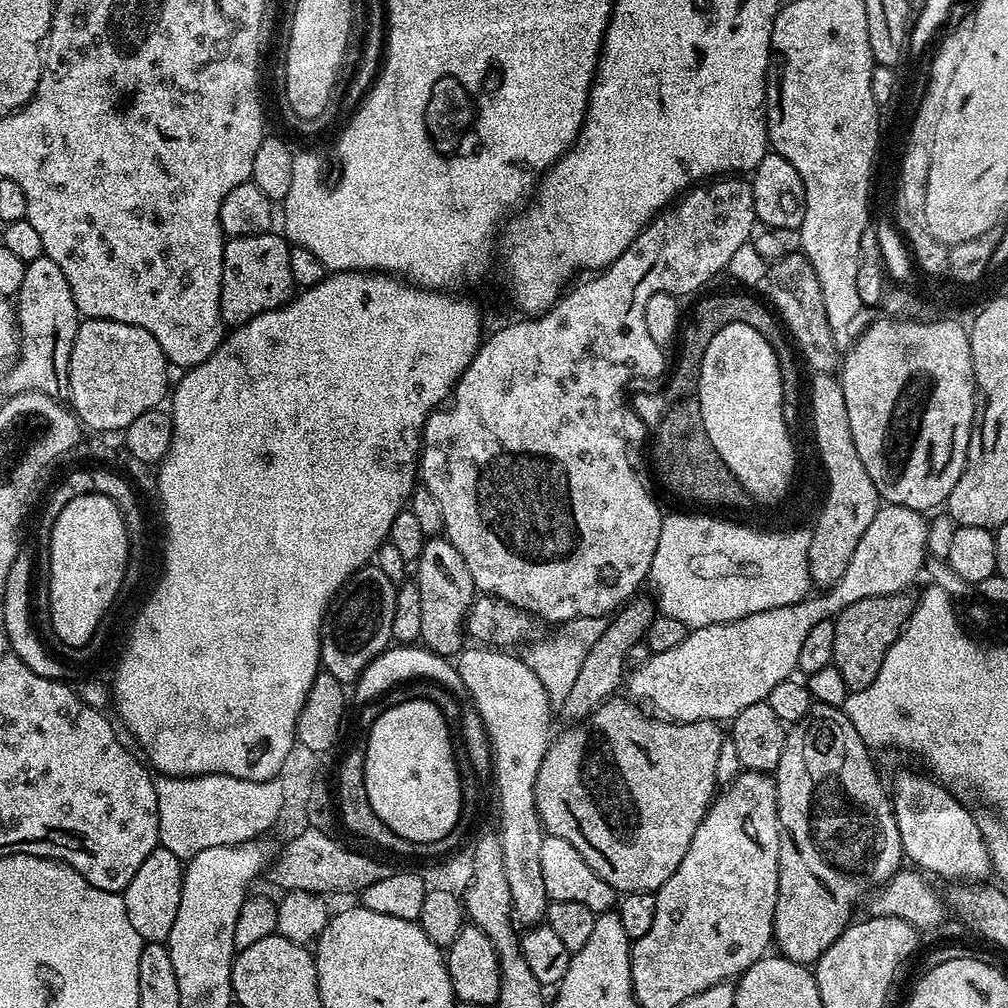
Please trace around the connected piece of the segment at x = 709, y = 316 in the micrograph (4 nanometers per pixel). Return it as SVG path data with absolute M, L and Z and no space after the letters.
M726 292L714 294L696 304L692 317L687 317L682 331L678 337L679 352L704 352L706 346L710 346L710 339L713 338L724 326L732 325L734 322L742 322L743 325L751 326L754 330L766 339L778 358L779 374L782 375L782 400L786 410L792 410L800 400L800 374L796 366L795 351L788 341L787 335L781 326L775 313L765 304L756 298L740 292Z

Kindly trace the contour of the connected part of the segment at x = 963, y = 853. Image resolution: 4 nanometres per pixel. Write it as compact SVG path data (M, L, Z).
M900 772L890 783L890 799L892 813L898 822L902 850L909 861L912 859L917 864L913 864L917 869L925 873L933 872L934 875L948 880L947 882L984 882L993 875L992 859L988 853L988 843L984 840L981 821L972 817L971 810L960 801L963 799L955 791L949 790L931 775Z

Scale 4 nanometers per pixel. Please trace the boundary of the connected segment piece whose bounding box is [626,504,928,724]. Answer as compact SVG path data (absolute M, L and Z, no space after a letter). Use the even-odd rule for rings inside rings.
M897 504L881 505L874 519L854 550L846 571L839 581L827 591L805 598L798 603L775 607L773 610L759 611L758 614L732 623L711 624L706 628L694 628L686 639L678 642L670 650L653 652L644 664L633 667L626 676L627 695L633 701L645 700L653 713L681 724L693 724L699 720L724 722L731 720L748 706L767 699L771 690L779 682L789 679L798 662L803 639L818 622L835 619L846 606L861 601L862 598L899 595L903 593L917 576L927 557L928 523L923 513Z

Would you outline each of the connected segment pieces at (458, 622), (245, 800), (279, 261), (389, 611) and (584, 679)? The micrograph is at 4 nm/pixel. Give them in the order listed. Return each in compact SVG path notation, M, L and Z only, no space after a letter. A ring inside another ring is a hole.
M446 538L425 539L422 554L414 561L414 572L415 568L414 582L418 586L422 610L420 640L423 647L439 656L455 657L465 647L468 607L478 595L474 578L470 578L470 570L466 570L462 554L458 554Z
M206 774L202 780L199 776L165 775L156 780L159 847L181 858L197 856L210 846L241 844L263 837L284 808L286 788L279 779L250 782L231 778L230 782L217 782L217 776Z
M275 231L225 239L220 291L220 318L225 325L245 324L250 322L250 318L281 308L292 299L294 283L290 272L290 254L289 241Z
M369 562L340 587L328 604L320 627L320 662L323 671L338 678L340 684L355 685L362 670L366 670L366 666L370 666L370 662L374 662L374 658L393 643L397 587L397 581L386 578L375 562Z
M633 599L627 606L621 607L608 620L606 630L594 646L590 646L590 654L582 662L582 670L578 670L578 675L574 677L574 682L570 685L570 694L566 694L564 703L559 705L558 712L565 716L565 721L575 722L584 720L598 705L604 703L613 695L616 687L621 687L626 676L626 665L630 648L641 643L648 632L650 622L658 615L658 609L651 599Z

